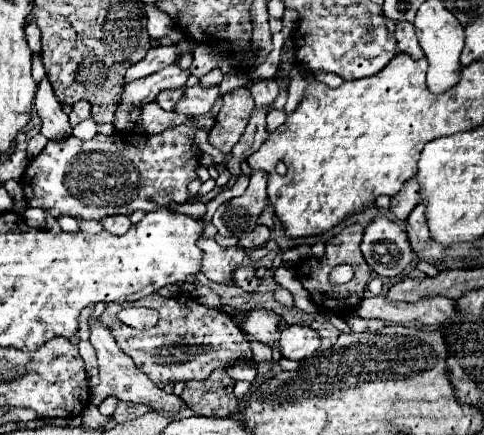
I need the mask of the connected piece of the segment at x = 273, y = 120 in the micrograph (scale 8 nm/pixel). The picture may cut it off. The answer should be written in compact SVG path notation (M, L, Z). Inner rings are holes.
M271 108L269 110L269 114L267 114L267 132L271 134L275 128L279 128L279 124L283 124L287 120L287 116L285 116L285 112L283 110L275 110L275 108Z

